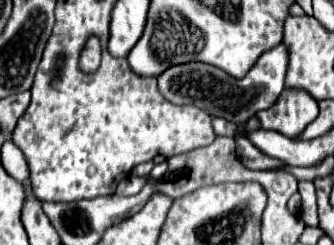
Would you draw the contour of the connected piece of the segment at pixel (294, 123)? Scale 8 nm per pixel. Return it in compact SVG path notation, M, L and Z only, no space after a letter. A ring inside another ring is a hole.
M285 88L271 108L259 112L259 124L261 128L297 138L317 118L317 114L317 100L307 90Z

